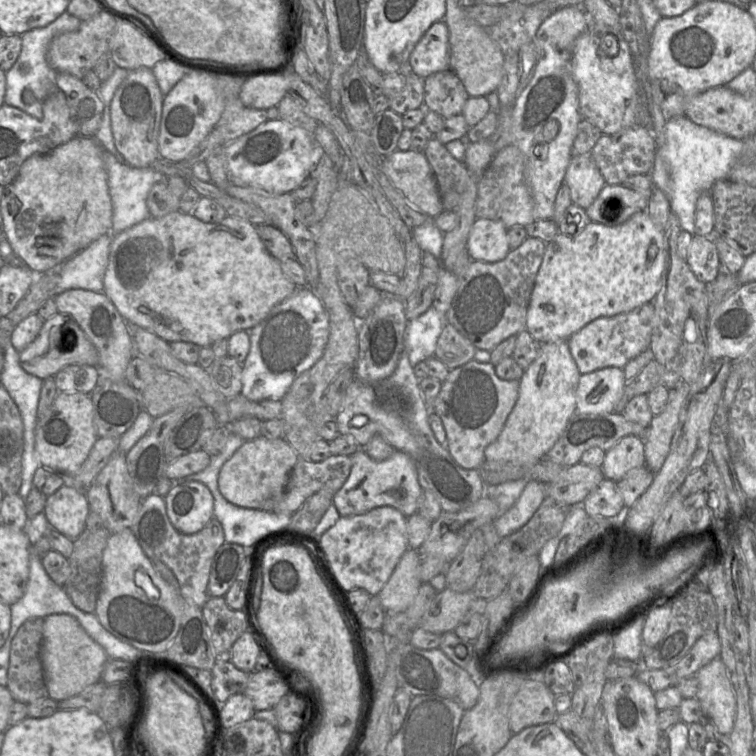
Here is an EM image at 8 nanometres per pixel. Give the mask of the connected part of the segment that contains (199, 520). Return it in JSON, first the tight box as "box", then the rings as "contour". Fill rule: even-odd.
{"box":[164,481,214,534],"contour":[[[200,481],[173,485],[164,497],[172,525],[183,534],[194,534],[214,517],[214,497]]]}

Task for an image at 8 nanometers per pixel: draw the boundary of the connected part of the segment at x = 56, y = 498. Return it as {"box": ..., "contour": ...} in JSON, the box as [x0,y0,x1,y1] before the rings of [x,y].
{"box":[44,482,89,540],"contour":[[[70,482],[47,496],[44,508],[48,522],[71,540],[77,539],[86,529],[89,512],[85,491]]]}

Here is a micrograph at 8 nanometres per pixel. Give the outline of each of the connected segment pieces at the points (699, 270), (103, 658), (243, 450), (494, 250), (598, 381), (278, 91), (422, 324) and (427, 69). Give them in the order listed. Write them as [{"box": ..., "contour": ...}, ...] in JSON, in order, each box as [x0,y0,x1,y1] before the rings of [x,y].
[{"box":[685,234,720,284],"contour":[[[694,234],[685,261],[704,284],[711,284],[720,272],[718,251],[711,237]]]},{"box":[40,614,108,702],"contour":[[[51,614],[44,618],[40,658],[48,697],[57,702],[75,696],[87,686],[100,681],[108,659],[104,649],[70,614]]]},{"box":[218,436,299,511],"contour":[[[264,436],[246,440],[226,461],[218,476],[218,486],[224,498],[240,507],[273,511],[281,501],[290,473],[299,456],[285,438]]]},{"box":[467,218,511,263],"contour":[[[476,218],[467,241],[470,258],[487,263],[503,260],[511,250],[507,232],[501,221]]]},{"box":[576,367,626,414],"contour":[[[605,367],[581,374],[576,391],[576,413],[604,414],[616,411],[626,383],[623,368]]]},{"box":[240,73,289,110],"contour":[[[271,73],[245,80],[240,91],[240,100],[251,108],[267,110],[277,106],[287,95],[289,78],[286,74]]]},{"box":[404,306,445,367],"contour":[[[433,306],[419,317],[408,321],[404,350],[407,351],[413,367],[435,356],[437,341],[445,324],[444,317]]]},{"box":[408,16,450,77],"contour":[[[445,16],[435,22],[412,50],[408,65],[419,77],[450,69],[449,29]]]}]

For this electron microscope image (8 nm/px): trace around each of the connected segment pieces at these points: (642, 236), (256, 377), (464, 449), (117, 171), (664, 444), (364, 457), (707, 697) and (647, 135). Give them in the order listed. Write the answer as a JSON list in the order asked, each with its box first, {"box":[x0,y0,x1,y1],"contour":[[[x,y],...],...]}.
[{"box":[525,211,664,344],"contour":[[[647,211],[637,212],[626,222],[617,226],[606,226],[591,221],[585,226],[581,233],[576,236],[567,236],[559,232],[551,242],[546,243],[544,257],[537,273],[534,288],[530,296],[525,328],[536,340],[542,344],[560,340],[568,340],[570,336],[597,318],[611,317],[621,313],[626,313],[645,303],[652,302],[660,289],[664,268],[664,230],[660,230],[653,223]]]},{"box":[241,287,329,401],"contour":[[[299,287],[249,333],[250,350],[242,364],[241,394],[251,401],[281,400],[292,382],[322,357],[329,337],[328,314],[315,291]]]},{"box":[431,359,519,469],"contour":[[[475,359],[449,371],[447,378],[442,382],[442,387],[431,411],[435,412],[442,420],[447,436],[447,449],[455,462],[464,469],[475,469],[485,460],[484,451],[493,443],[501,433],[505,422],[514,408],[519,396],[519,380],[502,380],[495,372],[492,363],[481,363]]]},{"box":[103,150,168,236],"contour":[[[104,150],[103,161],[108,174],[109,194],[113,208],[112,230],[109,234],[114,236],[150,217],[146,204],[148,192],[155,183],[166,182],[168,177],[151,167],[136,168],[118,161],[107,150]]]},{"box":[645,381,690,474],"contour":[[[680,381],[669,392],[669,400],[664,411],[654,416],[649,426],[645,429],[645,466],[654,474],[660,470],[669,453],[679,413],[689,392],[690,384]]]},{"box":[333,448,423,517],"contour":[[[359,448],[351,457],[350,474],[333,496],[333,504],[341,516],[364,514],[382,506],[394,507],[406,517],[417,512],[423,489],[418,480],[415,464],[408,454],[396,450],[391,457],[378,462],[373,460],[364,448]]]},{"box":[695,657,736,736],"contour":[[[717,657],[700,668],[695,677],[699,683],[696,699],[701,704],[703,715],[722,735],[729,736],[735,723],[736,699],[725,664]]]},{"box":[591,125,656,185],"contour":[[[633,125],[615,134],[603,134],[594,145],[591,155],[605,182],[621,185],[632,175],[650,175],[656,155],[656,141],[649,128]]]}]

